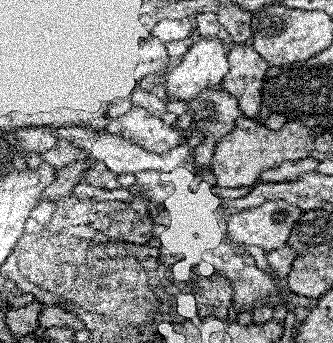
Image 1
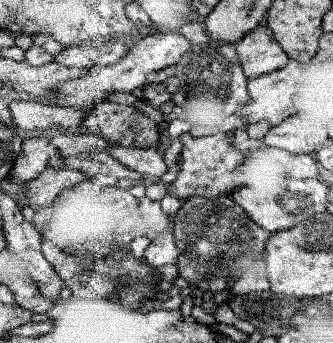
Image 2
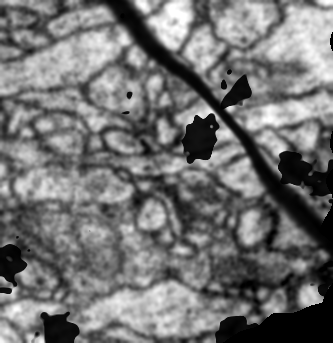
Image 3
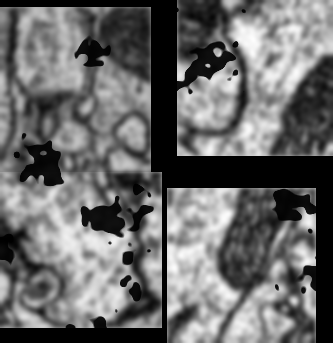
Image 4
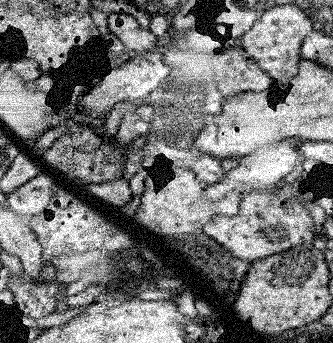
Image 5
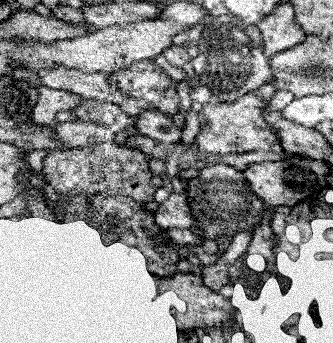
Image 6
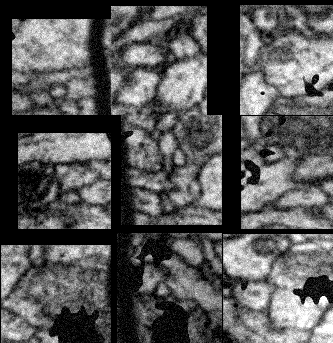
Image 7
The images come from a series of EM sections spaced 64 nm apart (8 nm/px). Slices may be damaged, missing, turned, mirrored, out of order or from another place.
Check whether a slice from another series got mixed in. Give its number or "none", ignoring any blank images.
4

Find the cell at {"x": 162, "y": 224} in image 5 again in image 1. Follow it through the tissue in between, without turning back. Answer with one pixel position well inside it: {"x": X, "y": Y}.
{"x": 242, "y": 155}

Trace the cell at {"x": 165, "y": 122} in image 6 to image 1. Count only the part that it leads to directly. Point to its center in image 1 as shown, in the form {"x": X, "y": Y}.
{"x": 166, "y": 189}

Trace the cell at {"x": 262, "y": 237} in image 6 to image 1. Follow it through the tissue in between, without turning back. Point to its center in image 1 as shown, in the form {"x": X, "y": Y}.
{"x": 280, "y": 261}

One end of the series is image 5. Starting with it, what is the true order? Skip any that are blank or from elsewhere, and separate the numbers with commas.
5, 2, 6, 3, 7, 1

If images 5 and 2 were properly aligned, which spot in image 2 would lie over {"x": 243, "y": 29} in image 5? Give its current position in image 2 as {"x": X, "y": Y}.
{"x": 267, "y": 4}

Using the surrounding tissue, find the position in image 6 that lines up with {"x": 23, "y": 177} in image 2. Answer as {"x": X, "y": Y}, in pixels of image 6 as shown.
{"x": 35, "y": 130}

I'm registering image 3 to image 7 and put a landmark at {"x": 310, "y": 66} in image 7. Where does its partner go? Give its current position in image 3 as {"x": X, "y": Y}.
{"x": 255, "y": 15}

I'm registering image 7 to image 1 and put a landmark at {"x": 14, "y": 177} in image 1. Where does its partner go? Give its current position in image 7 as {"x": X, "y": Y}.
{"x": 44, "y": 207}

